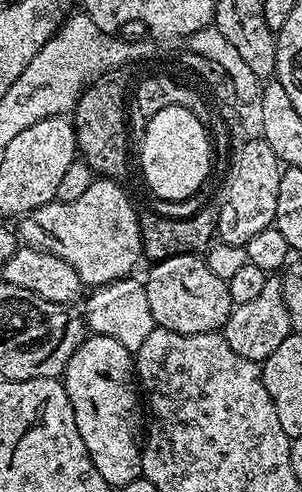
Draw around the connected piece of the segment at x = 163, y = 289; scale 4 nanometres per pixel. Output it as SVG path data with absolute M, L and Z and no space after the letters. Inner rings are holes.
M175 255L164 259L151 268L148 279L144 283L146 301L150 301L150 313L154 313L157 327L165 327L174 333L210 333L219 332L230 317L234 306L230 297L230 289L222 277L214 277L210 269L204 264L200 255Z

